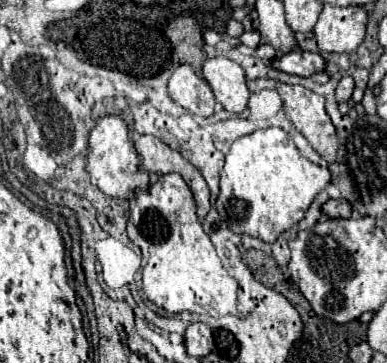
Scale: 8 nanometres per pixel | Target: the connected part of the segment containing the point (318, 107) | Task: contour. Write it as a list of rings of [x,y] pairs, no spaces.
[[[257,79],[257,81],[247,81],[249,83],[249,89],[253,93],[259,93],[261,89],[275,89],[281,99],[283,99],[283,111],[287,115],[287,119],[293,123],[293,127],[303,133],[303,137],[311,143],[311,147],[329,163],[333,163],[337,159],[337,147],[339,147],[339,141],[337,141],[337,133],[335,133],[335,127],[329,119],[329,115],[325,113],[325,99],[301,85],[285,85],[285,83],[279,83],[279,81],[273,81],[273,79]]]

